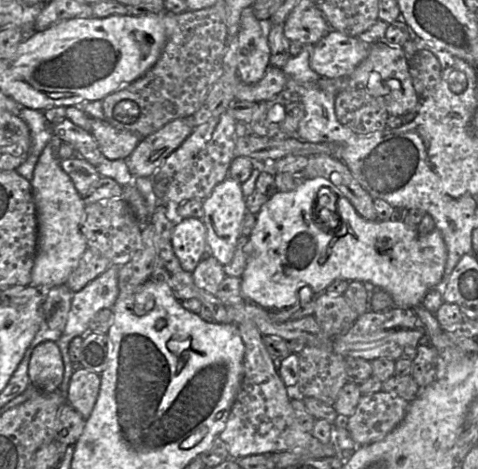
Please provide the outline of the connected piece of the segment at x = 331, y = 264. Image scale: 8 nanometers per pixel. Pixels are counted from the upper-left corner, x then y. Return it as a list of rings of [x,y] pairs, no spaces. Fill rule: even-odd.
[[[321,177],[305,179],[301,181],[294,190],[289,192],[277,192],[272,197],[268,198],[256,215],[256,224],[250,233],[249,239],[250,255],[248,257],[245,270],[241,276],[240,291],[246,301],[254,303],[266,310],[280,310],[284,308],[290,308],[296,304],[298,300],[298,291],[301,289],[301,287],[309,286],[314,291],[314,293],[323,293],[327,286],[336,279],[362,281],[369,286],[373,286],[373,288],[383,289],[388,294],[390,294],[396,307],[401,309],[413,309],[422,305],[422,301],[426,294],[442,280],[448,255],[447,248],[440,230],[434,228],[434,230],[431,232],[421,236],[418,234],[417,226],[409,226],[402,221],[396,221],[392,219],[385,221],[379,219],[366,220],[358,214],[350,201],[341,194],[341,192],[331,180]],[[321,188],[328,188],[337,194],[337,197],[330,196],[331,201],[329,204],[325,203],[326,208],[336,211],[342,220],[342,226],[336,234],[332,234],[330,233],[331,230],[328,228],[320,228],[316,224],[316,215],[319,216],[321,210],[323,209],[323,207],[320,207],[320,204],[316,204],[317,193]]]

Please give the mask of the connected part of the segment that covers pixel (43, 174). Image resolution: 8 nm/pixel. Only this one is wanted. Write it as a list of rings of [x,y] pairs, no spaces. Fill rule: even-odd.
[[[53,136],[43,149],[31,180],[37,218],[37,247],[31,271],[31,286],[49,289],[66,284],[88,248],[81,232],[82,217],[86,207],[69,175],[61,168],[58,150],[61,140]]]

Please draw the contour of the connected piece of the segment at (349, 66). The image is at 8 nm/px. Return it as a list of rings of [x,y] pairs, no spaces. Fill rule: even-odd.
[[[330,30],[314,45],[309,65],[321,77],[340,78],[352,74],[368,53],[368,44]]]

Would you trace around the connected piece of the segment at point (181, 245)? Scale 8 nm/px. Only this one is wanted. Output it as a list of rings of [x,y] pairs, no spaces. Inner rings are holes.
[[[177,219],[171,233],[174,254],[184,271],[192,273],[207,251],[207,231],[202,219]]]

